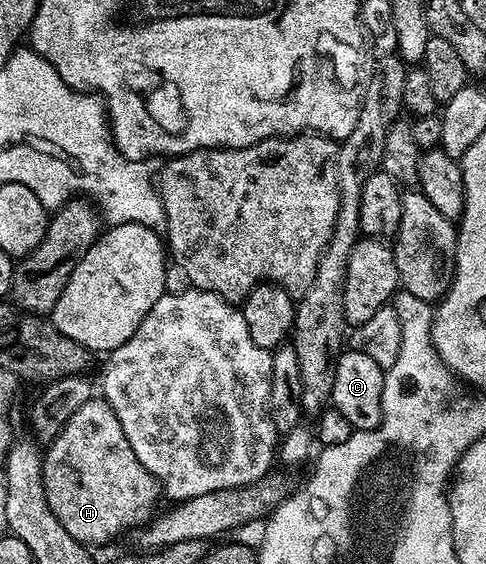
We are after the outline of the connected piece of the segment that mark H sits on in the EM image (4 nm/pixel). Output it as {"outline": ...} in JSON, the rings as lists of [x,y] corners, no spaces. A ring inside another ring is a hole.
{"outline":[[[93,398],[78,406],[74,415],[65,422],[58,438],[47,445],[44,452],[44,489],[46,502],[50,510],[54,510],[54,518],[62,522],[70,538],[85,546],[104,544],[123,532],[131,533],[143,528],[157,515],[156,503],[162,500],[160,483],[152,477],[150,470],[146,470],[146,466],[142,466],[142,462],[138,462],[134,450],[130,450],[130,442],[126,442],[126,434],[122,434],[122,426],[114,410],[103,398]]]}

